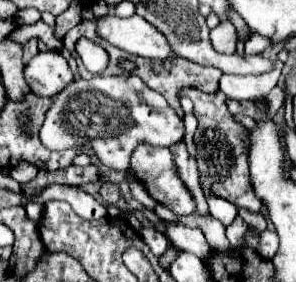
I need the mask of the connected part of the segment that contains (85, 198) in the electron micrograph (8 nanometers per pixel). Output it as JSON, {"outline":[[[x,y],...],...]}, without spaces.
{"outline":[[[53,184],[49,188],[45,188],[39,196],[29,198],[31,202],[39,202],[45,204],[49,200],[65,200],[71,204],[71,208],[85,220],[93,220],[93,218],[105,218],[107,216],[107,208],[95,200],[91,194],[83,192],[77,186],[61,186],[61,184]]]}

